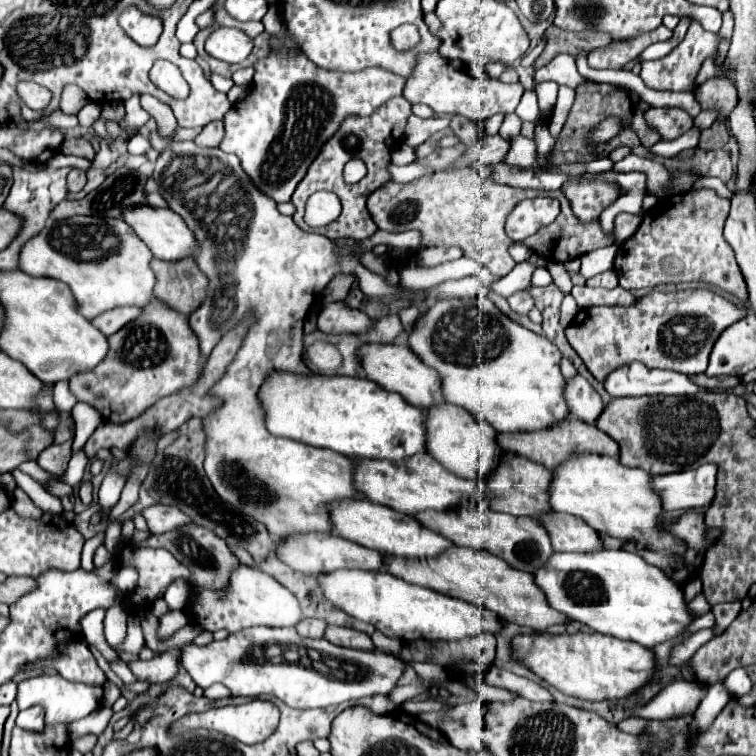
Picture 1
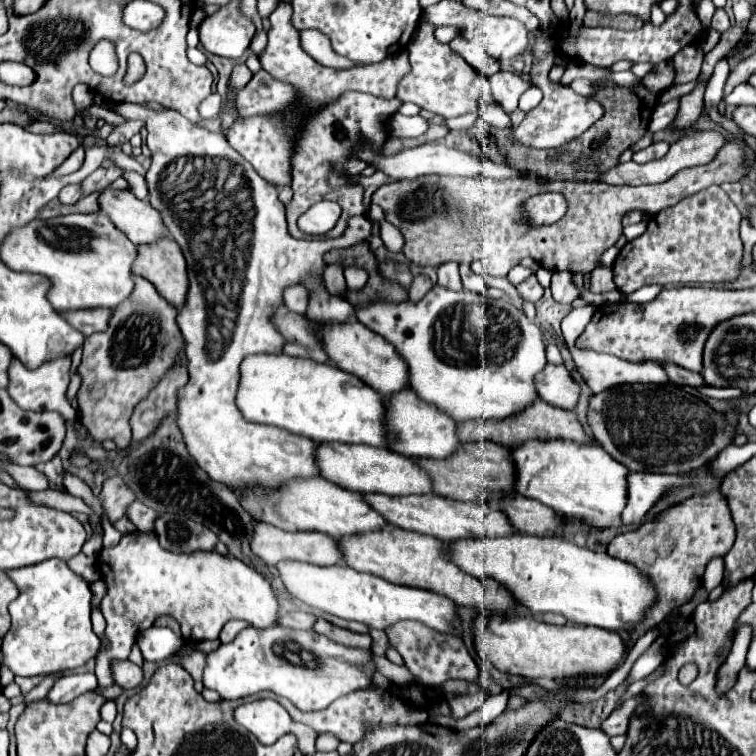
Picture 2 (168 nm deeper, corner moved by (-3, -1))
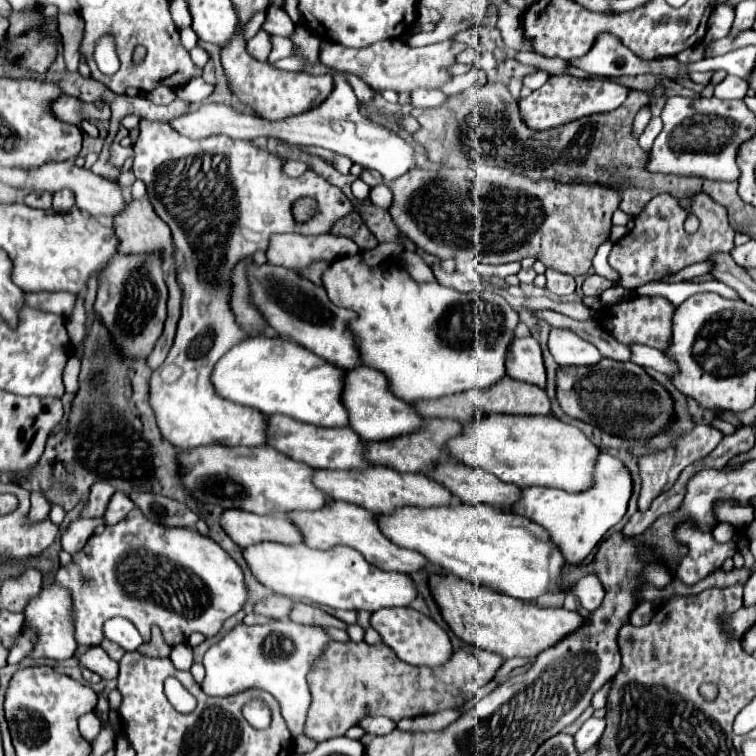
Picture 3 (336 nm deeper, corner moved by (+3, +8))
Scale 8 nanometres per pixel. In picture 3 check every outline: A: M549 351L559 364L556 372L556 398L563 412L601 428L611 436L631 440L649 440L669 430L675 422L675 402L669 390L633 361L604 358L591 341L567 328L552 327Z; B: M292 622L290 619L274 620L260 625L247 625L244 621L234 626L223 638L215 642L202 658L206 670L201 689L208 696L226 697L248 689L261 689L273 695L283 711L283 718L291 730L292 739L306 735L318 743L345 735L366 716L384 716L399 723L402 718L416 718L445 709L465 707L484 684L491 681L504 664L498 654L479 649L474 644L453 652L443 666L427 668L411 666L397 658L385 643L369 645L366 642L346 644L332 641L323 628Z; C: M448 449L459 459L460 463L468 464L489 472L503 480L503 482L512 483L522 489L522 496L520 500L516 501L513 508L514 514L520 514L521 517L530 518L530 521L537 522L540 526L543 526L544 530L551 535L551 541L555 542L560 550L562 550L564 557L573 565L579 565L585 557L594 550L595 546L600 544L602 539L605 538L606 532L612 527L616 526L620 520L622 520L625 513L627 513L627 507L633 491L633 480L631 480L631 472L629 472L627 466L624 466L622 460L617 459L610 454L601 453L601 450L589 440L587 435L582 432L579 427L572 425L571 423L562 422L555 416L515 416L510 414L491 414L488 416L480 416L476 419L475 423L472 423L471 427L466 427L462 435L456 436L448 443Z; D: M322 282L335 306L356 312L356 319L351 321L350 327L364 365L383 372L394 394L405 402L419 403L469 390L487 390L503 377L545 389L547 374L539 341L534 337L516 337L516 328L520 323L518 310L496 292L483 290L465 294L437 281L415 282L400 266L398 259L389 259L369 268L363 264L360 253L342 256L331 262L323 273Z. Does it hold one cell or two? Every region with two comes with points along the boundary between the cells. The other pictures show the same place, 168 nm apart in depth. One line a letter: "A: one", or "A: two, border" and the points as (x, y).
A: two, border (603, 358), (593, 365), (559, 367)
B: two, border (331, 640), (323, 650), (319, 661), (306, 678), (311, 701), (307, 710), (304, 734)
C: two, border (601, 453), (595, 458), (593, 481), (587, 489), (569, 492), (539, 485), (522, 489)
D: two, border (516, 337), (510, 344), (506, 357), (505, 370), (508, 376)

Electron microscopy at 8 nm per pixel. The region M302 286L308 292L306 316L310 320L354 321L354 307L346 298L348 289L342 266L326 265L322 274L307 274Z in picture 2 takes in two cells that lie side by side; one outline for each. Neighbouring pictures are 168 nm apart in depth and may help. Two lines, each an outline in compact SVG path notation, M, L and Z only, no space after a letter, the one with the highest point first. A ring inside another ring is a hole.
M326 265L325 272L322 273L324 285L327 291L338 296L346 296L348 289L344 279L344 268L339 265Z
M307 274L302 286L307 289L308 303L306 316L314 321L353 322L354 307L346 296L327 291L322 274Z

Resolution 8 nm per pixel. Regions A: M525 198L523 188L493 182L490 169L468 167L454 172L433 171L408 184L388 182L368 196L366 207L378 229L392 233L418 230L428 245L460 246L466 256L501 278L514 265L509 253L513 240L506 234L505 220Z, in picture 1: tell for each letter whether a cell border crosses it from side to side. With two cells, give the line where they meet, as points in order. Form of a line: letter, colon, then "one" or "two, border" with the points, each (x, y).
A: one

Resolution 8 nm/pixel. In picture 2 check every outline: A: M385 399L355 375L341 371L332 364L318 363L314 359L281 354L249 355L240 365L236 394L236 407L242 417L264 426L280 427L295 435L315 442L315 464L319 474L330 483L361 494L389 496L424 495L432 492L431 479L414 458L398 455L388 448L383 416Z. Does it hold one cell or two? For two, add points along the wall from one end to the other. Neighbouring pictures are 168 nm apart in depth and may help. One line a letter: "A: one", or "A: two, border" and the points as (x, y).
A: two, border (316, 444), (319, 442), (337, 441), (387, 448)

